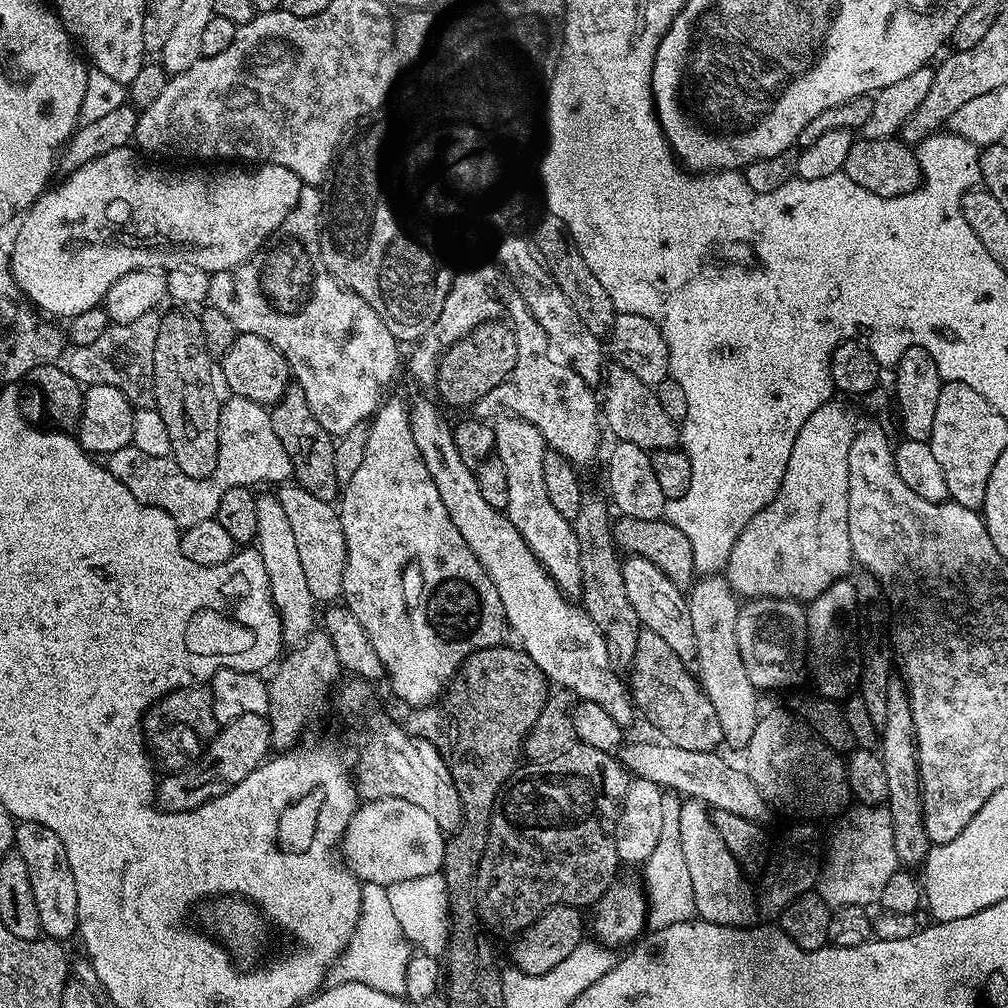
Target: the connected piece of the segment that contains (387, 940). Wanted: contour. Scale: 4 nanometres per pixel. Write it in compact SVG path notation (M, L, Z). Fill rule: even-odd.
M364 884L360 889L360 916L338 961L339 967L344 967L343 979L350 983L364 983L384 994L403 997L409 955L410 945L398 926L398 918L394 918L387 887Z

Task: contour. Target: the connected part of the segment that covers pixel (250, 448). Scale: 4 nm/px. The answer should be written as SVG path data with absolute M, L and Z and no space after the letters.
M229 395L227 399L223 401L220 414L220 449L212 476L207 476L205 480L195 480L182 474L176 461L168 456L151 457L133 446L107 457L108 472L114 474L114 478L118 478L118 482L122 482L122 486L126 486L126 490L138 498L138 502L166 510L166 514L170 514L170 518L174 518L182 530L213 519L218 502L228 488L246 488L256 484L280 486L291 481L290 454L286 454L286 446L282 446L278 434L274 434L271 411L258 402L250 402L250 398Z

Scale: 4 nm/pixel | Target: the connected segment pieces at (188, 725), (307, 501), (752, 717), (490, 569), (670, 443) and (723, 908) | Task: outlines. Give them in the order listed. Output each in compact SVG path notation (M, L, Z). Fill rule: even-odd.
M208 686L176 688L172 692L167 692L148 709L148 713L144 716L144 743L150 749L151 755L157 761L160 759L168 767L169 773L183 772L185 768L190 768L197 763L204 755L208 741L216 737L217 731L218 725L214 718L214 698L212 689Z
M299 486L281 487L278 495L282 510L286 512L286 519L290 522L290 531L294 533L294 546L298 546L298 562L302 562L302 571L310 594L318 602L339 601L346 560L346 538L342 534L339 511L329 501L314 498L314 494L306 494L306 490Z
M701 575L687 593L690 606L690 622L694 622L696 659L694 672L706 698L718 714L718 726L722 726L724 744L747 745L758 719L756 696L758 689L746 675L742 666L742 654L738 654L738 638L734 638L734 622L738 618L738 597L723 575ZM696 667L696 668L695 668Z
M420 404L417 408L411 409L408 421L410 422L410 430L414 434L414 444L418 446L418 452L422 454L422 462L426 462L426 470L430 470L430 478L434 478L434 486L438 490L438 498L442 498L442 506L446 506L446 514L450 514L450 522L454 522L454 526L458 526L458 534L462 534L462 538L466 538L466 546L470 546L470 550L474 550L474 558L478 558L480 565L490 574L490 578L494 582L494 586L498 590L498 598L502 598L502 606L504 607L504 619L507 627L517 636L519 647L523 648L524 654L533 660L544 671L549 681L554 682L556 688L565 688L572 692L573 697L580 700L589 700L590 702L598 702L598 706L602 706L602 710L606 710L606 714L610 714L610 718L614 718L614 722L618 722L621 726L628 726L632 720L632 712L634 716L634 705L631 695L626 689L625 683L618 677L617 669L612 667L610 656L606 654L606 642L602 642L602 634L598 630L598 626L594 626L594 622L589 618L583 607L571 604L569 597L560 591L560 587L554 583L547 570L536 560L536 556L530 550L530 546L526 546L526 542L522 538L522 534L518 534L515 526L509 522L507 515L501 509L490 506L490 502L486 502L486 498L482 498L482 490L478 490L478 482L476 481L476 473L473 469L466 466L466 462L462 462L462 454L458 454L458 446L454 446L452 441L452 428L444 426L444 420L440 417L440 412L432 404Z
M619 366L607 369L606 379L603 381L604 396L602 392L602 420L610 431L616 435L615 439L622 444L633 444L649 454L657 450L674 448L680 444L680 433L677 421L662 410L656 397L653 385L634 378L630 370Z
M691 798L683 803L678 808L678 838L682 844L682 858L686 858L690 886L694 890L696 916L718 926L753 927L758 917L758 896L753 885L752 888L748 885L749 877L734 854L730 854L705 805Z

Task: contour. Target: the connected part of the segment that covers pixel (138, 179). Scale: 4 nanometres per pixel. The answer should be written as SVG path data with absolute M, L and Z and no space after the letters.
M131 147L115 148L90 162L86 162L80 168L67 173L63 177L65 180L56 189L53 187L51 190L45 191L44 195L39 196L32 207L23 213L22 221L24 220L24 225L17 230L16 241L10 244L12 273L16 279L17 289L21 293L25 292L33 300L31 303L41 313L52 318L57 318L56 316L71 318L82 314L82 310L97 307L110 290L110 286L114 286L114 282L118 282L118 278L143 268L167 270L178 266L198 266L198 270L206 270L210 274L214 272L231 272L239 264L245 264L249 256L255 256L261 248L269 243L270 237L279 228L280 223L284 221L286 214L290 214L290 210L295 206L297 198L300 196L302 182L298 178L298 174L294 174L294 170L286 170L286 166L278 166L277 164L212 166L209 167L212 168L209 172L199 172L196 168L190 169L189 172L163 172L160 168L151 168L150 165L143 164L140 161L141 153L132 151Z

